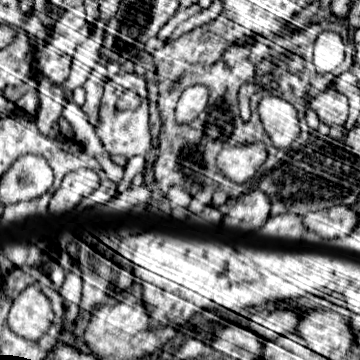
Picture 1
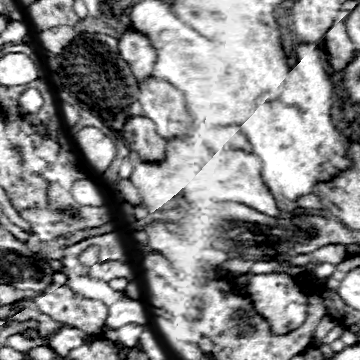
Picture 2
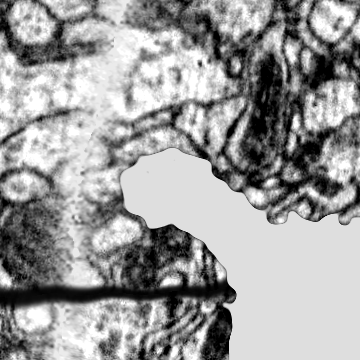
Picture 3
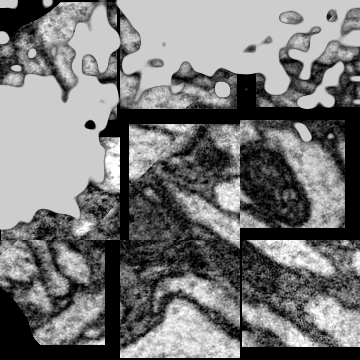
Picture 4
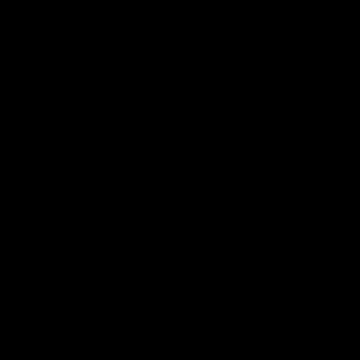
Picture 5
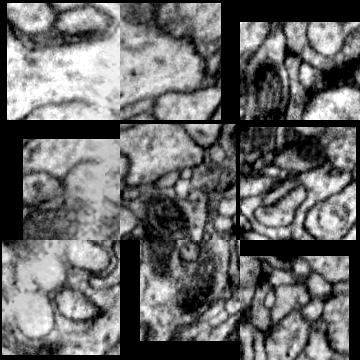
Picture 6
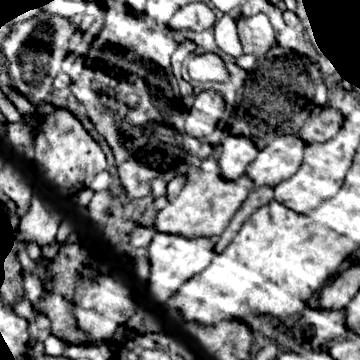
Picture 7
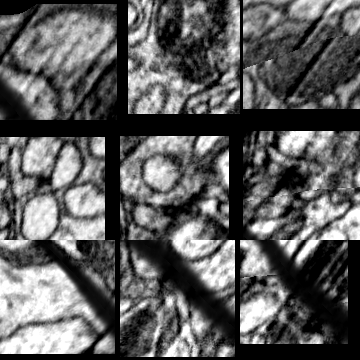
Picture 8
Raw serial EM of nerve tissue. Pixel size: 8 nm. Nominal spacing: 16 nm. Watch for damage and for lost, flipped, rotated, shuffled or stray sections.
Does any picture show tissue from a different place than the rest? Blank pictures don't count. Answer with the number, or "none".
4

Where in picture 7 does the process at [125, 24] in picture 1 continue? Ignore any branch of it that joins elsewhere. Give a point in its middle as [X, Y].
[35, 47]

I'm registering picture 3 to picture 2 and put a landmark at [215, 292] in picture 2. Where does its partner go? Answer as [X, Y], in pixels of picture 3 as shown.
[312, 165]

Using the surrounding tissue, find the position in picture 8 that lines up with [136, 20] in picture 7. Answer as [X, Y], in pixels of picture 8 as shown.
[162, 84]

